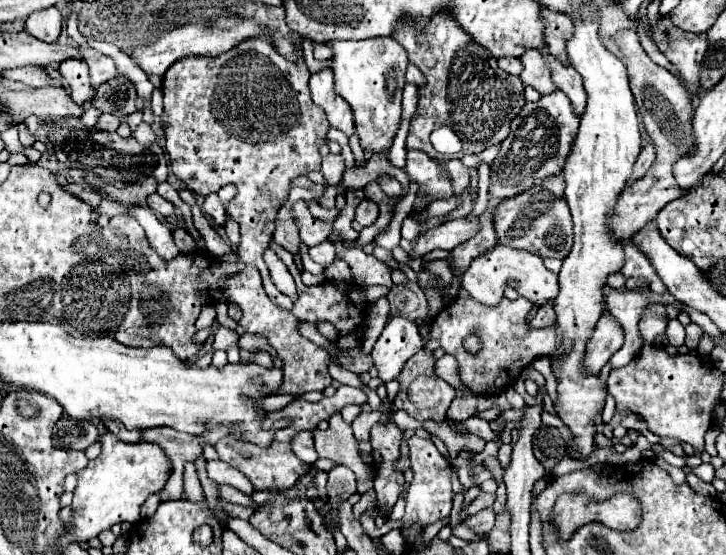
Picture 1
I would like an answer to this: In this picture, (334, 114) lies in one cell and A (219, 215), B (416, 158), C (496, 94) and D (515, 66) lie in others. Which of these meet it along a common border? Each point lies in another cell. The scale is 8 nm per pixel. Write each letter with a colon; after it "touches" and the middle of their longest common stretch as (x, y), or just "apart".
A: apart
B: apart
C: apart
D: apart

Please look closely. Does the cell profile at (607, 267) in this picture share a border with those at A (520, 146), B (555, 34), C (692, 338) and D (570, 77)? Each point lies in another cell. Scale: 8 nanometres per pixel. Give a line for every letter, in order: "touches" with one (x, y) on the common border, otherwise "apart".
A: touches (571, 146)
B: touches (565, 43)
C: apart
D: touches (583, 87)

